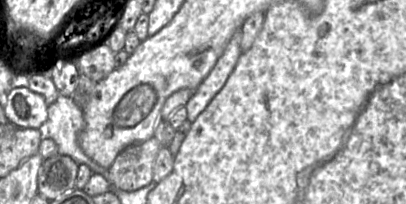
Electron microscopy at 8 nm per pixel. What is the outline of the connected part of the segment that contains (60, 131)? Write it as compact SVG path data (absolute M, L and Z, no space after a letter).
M59 94L57 99L48 105L48 119L44 131L53 139L58 147L58 153L70 156L78 165L88 165L93 173L107 177L108 171L89 158L78 143L78 136L85 127L82 108L71 96Z

